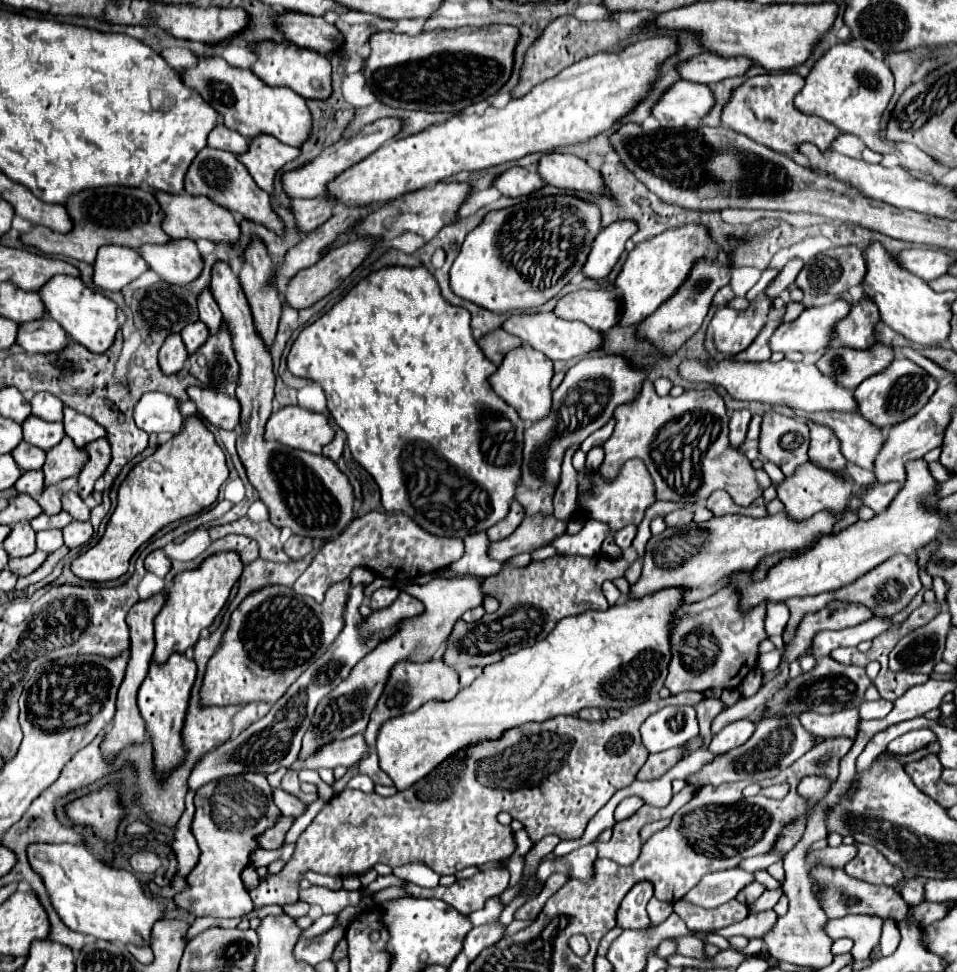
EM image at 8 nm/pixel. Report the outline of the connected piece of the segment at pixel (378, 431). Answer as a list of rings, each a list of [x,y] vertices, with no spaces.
[[[384,267],[364,281],[360,281],[342,301],[338,301],[328,313],[324,313],[318,321],[302,329],[298,339],[294,341],[288,355],[288,369],[298,375],[320,383],[326,391],[328,409],[332,411],[334,421],[344,429],[348,437],[348,445],[356,463],[360,463],[378,483],[382,505],[386,511],[400,511],[412,517],[424,531],[438,537],[456,537],[464,539],[466,535],[474,535],[480,531],[488,531],[492,525],[502,521],[514,499],[516,487],[520,483],[520,449],[524,447],[524,421],[520,421],[518,413],[504,403],[488,385],[488,377],[496,371],[496,365],[488,361],[472,337],[470,329],[470,313],[462,307],[452,307],[440,295],[440,287],[426,267]]]

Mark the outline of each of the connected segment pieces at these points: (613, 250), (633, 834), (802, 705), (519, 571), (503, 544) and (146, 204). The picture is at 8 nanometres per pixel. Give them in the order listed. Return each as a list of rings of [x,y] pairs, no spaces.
[[[534,195],[514,207],[492,211],[468,233],[450,269],[450,289],[458,297],[494,313],[522,313],[542,307],[580,269],[586,279],[604,279],[618,263],[624,243],[636,233],[636,225],[616,221],[598,231],[598,207],[572,195]]]
[[[686,785],[680,793],[674,795],[672,803],[664,809],[658,809],[658,807],[652,807],[652,805],[642,805],[636,815],[624,819],[624,821],[618,821],[614,825],[614,835],[608,843],[596,843],[596,849],[598,849],[598,857],[604,857],[604,859],[610,859],[618,865],[632,865],[636,861],[636,857],[640,855],[640,849],[642,849],[642,841],[640,841],[640,829],[646,825],[646,823],[652,823],[652,821],[658,821],[658,819],[670,819],[680,807],[684,807],[694,795],[696,795],[696,787],[692,785]]]
[[[822,657],[814,667],[814,671],[804,673],[798,679],[790,679],[786,687],[780,693],[776,693],[774,701],[766,705],[766,709],[768,709],[768,715],[800,715],[806,709],[814,709],[818,713],[852,709],[852,707],[860,707],[860,703],[864,701],[864,693],[870,685],[872,681],[866,675],[864,667],[842,665],[830,657]]]
[[[554,555],[542,561],[530,561],[526,567],[512,567],[504,563],[498,575],[486,579],[492,597],[500,601],[500,609],[492,615],[484,615],[480,621],[474,623],[466,623],[460,619],[454,625],[454,631],[448,639],[444,661],[454,667],[468,665],[486,667],[510,653],[534,645],[538,639],[544,639],[564,617],[580,615],[590,609],[592,611],[608,609],[608,601],[602,595],[600,587],[604,581],[622,577],[628,565],[630,563],[624,557],[610,559],[606,555],[594,557]]]
[[[554,515],[548,517],[526,517],[522,525],[508,537],[498,543],[490,543],[490,557],[496,561],[506,561],[520,553],[532,553],[534,549],[550,545],[556,537],[566,531],[566,523],[556,519]]]
[[[134,187],[88,189],[88,191],[82,191],[74,197],[70,197],[66,209],[74,221],[74,229],[70,233],[62,235],[52,229],[46,229],[46,227],[34,227],[32,233],[22,235],[22,243],[32,245],[48,255],[64,255],[64,257],[70,257],[76,261],[94,263],[96,253],[102,245],[124,245],[124,247],[138,249],[140,245],[146,245],[146,243],[162,245],[162,243],[170,241],[170,237],[162,229],[164,211],[162,211],[160,203],[156,201],[154,193],[144,187],[138,187],[138,189],[134,189]]]

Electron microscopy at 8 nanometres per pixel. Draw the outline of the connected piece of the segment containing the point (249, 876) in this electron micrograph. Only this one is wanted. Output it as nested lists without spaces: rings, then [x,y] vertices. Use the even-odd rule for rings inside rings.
[[[248,867],[248,869],[244,869],[244,873],[242,873],[242,881],[244,881],[246,889],[252,891],[252,889],[256,889],[256,885],[260,885],[262,879],[258,877],[258,873],[256,873],[254,867]]]

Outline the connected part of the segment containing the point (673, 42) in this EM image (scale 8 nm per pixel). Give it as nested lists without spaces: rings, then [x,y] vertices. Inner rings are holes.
[[[656,35],[632,43],[618,53],[596,53],[562,69],[524,97],[510,99],[502,109],[488,107],[480,115],[454,115],[442,125],[384,143],[368,159],[340,173],[328,185],[328,193],[344,205],[386,203],[460,171],[478,171],[518,161],[530,153],[552,153],[558,147],[584,143],[608,131],[642,103],[660,79],[662,63],[676,53],[678,37],[674,35]]]

